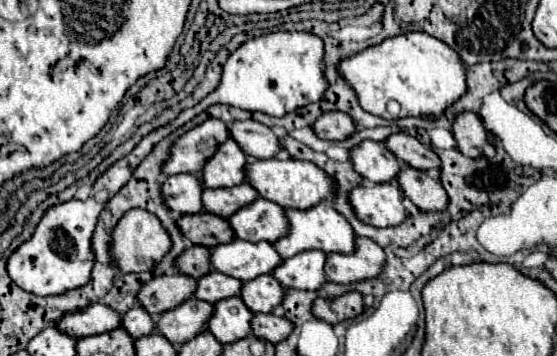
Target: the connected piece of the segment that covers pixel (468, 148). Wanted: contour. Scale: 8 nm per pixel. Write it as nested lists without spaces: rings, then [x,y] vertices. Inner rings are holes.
[[[462,112],[454,126],[452,134],[458,142],[458,150],[468,158],[480,158],[484,154],[484,146],[488,144],[488,132],[474,112]]]

